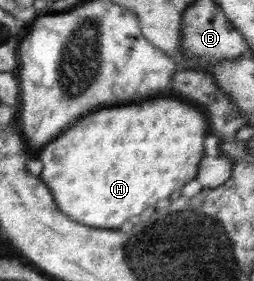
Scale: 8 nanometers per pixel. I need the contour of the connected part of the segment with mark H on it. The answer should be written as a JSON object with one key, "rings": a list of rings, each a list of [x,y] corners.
{"rings":[[[170,93],[152,101],[120,104],[118,107],[98,109],[80,117],[67,130],[46,144],[37,157],[43,168],[39,175],[54,196],[56,205],[71,220],[100,229],[120,230],[120,225],[146,207],[168,199],[174,191],[197,176],[200,159],[204,156],[204,139],[209,133],[205,113],[197,105],[172,97]]]}

